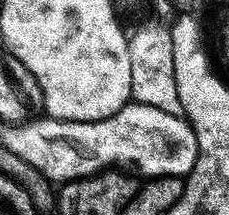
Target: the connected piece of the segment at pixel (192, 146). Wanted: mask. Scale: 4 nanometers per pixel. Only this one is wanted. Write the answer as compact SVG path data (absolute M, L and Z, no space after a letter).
M127 103L108 119L94 121L94 172L101 173L117 167L122 171L143 173L143 178L180 177L192 171L198 158L198 140L194 128L185 116L168 115L137 103Z

